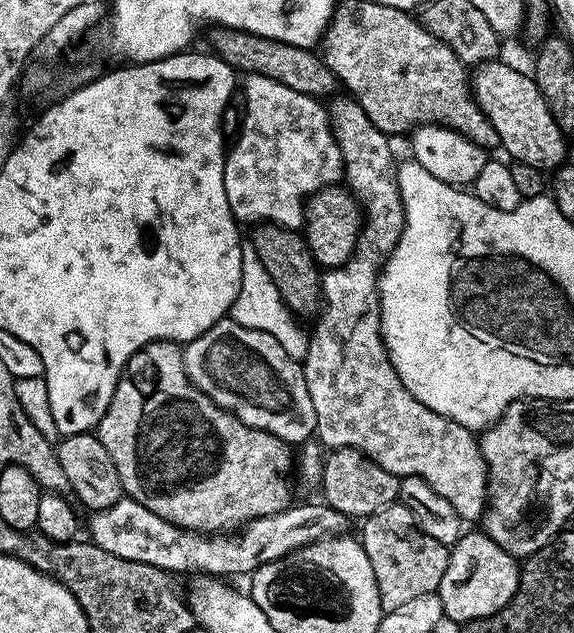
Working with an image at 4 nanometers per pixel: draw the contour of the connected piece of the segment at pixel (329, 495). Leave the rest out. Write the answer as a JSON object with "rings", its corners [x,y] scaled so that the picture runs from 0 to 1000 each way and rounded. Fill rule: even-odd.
{"rings":[[[585,708],[568,716],[563,728],[561,788],[606,818],[638,818],[671,799],[690,795],[695,787],[697,754],[678,749],[657,730],[618,708]]]}

